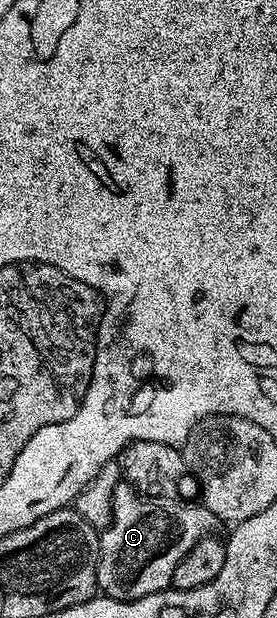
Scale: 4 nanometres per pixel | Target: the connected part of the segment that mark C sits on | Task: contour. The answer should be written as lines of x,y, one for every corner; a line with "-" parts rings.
120,482
114,494
114,516
105,531
100,535
100,553
98,554
98,591
108,599
139,599
148,597
157,591
170,587
172,573
176,565
184,561
188,549
196,545
216,526
213,513
205,505
194,503
177,503
174,497
158,498
139,493
135,488

